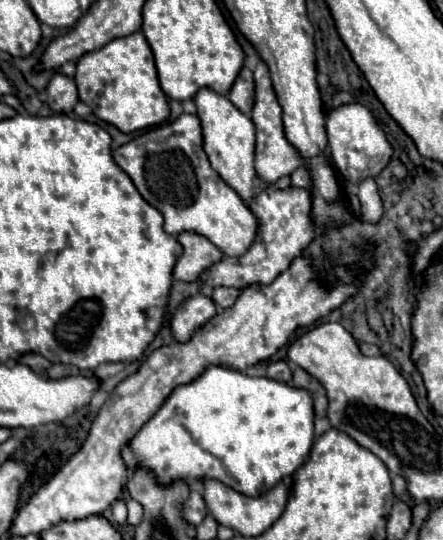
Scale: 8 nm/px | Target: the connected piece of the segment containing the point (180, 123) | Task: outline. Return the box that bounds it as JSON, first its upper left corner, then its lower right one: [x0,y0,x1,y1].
[114,114,256,256]

